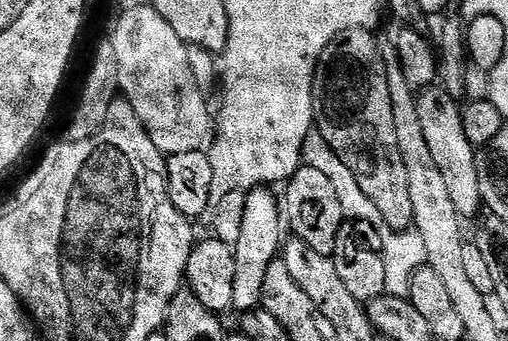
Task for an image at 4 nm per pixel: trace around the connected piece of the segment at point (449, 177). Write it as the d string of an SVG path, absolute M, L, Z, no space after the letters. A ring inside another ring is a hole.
M427 87L417 94L417 98L420 128L424 130L424 139L432 151L436 167L440 167L440 176L448 187L448 196L452 198L452 204L456 206L459 217L477 218L478 209L483 208L482 196L478 190L480 187L478 157L476 147L468 143L468 137L464 135L462 105L459 98L448 95L448 91L441 87Z

